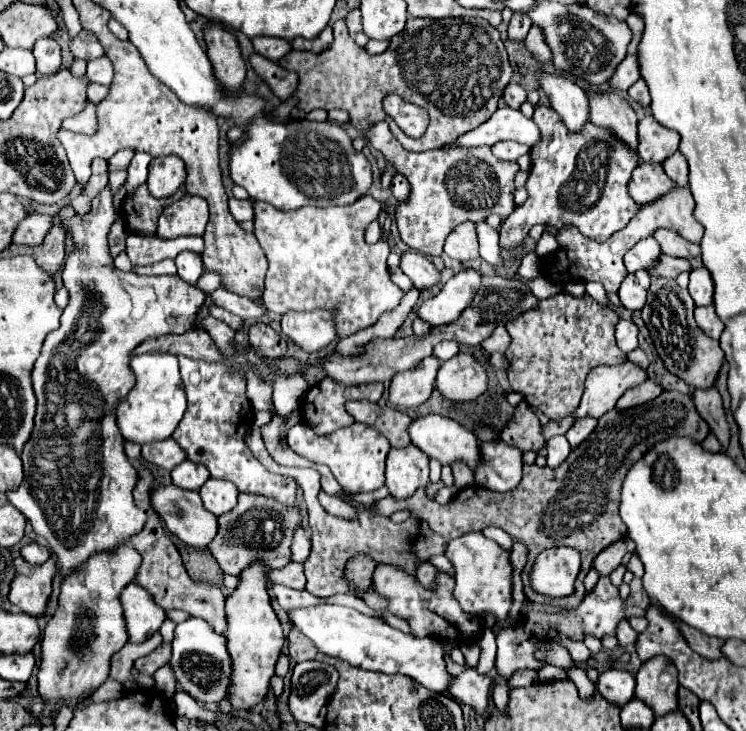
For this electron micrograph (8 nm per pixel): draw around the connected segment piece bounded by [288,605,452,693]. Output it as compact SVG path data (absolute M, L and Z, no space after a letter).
M320 605L308 609L288 611L290 621L316 645L316 649L324 655L342 659L354 667L382 671L382 673L402 673L414 677L424 687L446 693L450 689L452 675L446 671L446 661L442 653L442 643L432 637L410 637L376 617L362 615L352 607L342 605Z

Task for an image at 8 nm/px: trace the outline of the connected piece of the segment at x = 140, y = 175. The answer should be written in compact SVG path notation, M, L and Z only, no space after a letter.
M136 151L134 153L134 157L130 161L130 167L128 167L128 179L126 179L126 183L120 187L120 191L114 197L114 203L116 205L120 201L124 201L132 193L134 187L138 187L138 185L142 185L146 181L150 161L152 161L152 155L150 153L142 153L142 151Z

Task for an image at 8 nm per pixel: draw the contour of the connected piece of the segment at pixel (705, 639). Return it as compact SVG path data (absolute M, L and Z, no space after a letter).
M680 621L678 625L680 625L682 635L686 637L688 645L690 645L698 655L702 655L702 657L706 657L706 659L722 659L722 657L724 657L724 655L722 655L722 645L724 645L722 639L718 639L718 637L708 637L708 635L704 635L702 631L692 629L690 625L686 625L686 623L682 623L682 621Z

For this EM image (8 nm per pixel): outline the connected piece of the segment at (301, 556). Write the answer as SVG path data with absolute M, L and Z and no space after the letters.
M300 527L300 529L296 529L294 543L292 543L292 561L304 563L304 561L306 561L306 555L310 555L310 537L308 537L308 533Z

